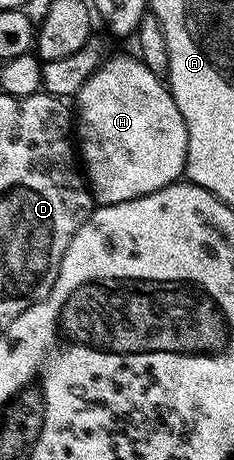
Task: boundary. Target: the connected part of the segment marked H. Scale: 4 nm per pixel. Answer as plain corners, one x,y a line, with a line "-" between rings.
108,55
103,65
85,82
85,86
81,86
79,95
74,97
73,112
77,117
77,152
82,160
81,168
90,187
92,201
96,205
129,202
133,198
141,198
145,194
153,194
165,186
176,183
184,175
187,166
187,127
185,126
185,118
181,118
181,110
177,110
177,102
171,96
170,87
160,77
155,76
153,70
149,70
149,66
145,66
138,55

